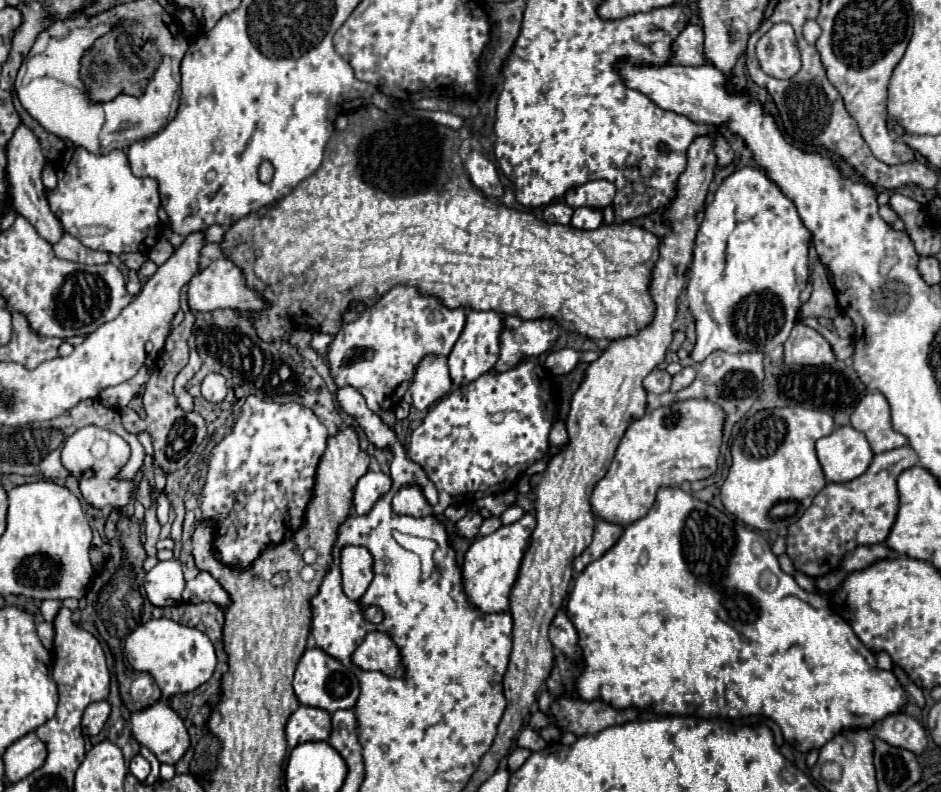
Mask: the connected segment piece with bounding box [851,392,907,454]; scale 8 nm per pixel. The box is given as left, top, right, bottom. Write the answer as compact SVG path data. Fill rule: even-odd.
M879 392L867 394L859 402L855 412L851 414L851 426L867 436L869 446L875 454L895 450L907 444L907 438L893 430L889 402Z

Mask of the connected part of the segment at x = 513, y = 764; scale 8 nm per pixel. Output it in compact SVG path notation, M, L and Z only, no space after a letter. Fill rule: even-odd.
M515 748L515 750L511 752L509 760L507 760L507 768L509 768L511 772L515 772L515 770L529 758L529 754L531 754L531 750L527 750L527 748Z

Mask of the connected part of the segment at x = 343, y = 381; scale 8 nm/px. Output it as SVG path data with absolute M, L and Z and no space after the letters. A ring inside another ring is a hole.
M397 286L391 292L387 292L375 306L367 308L363 304L353 304L349 312L343 316L345 324L339 334L335 334L333 344L327 350L327 362L331 366L331 374L337 382L337 386L353 386L357 388L363 398L367 400L367 406L373 412L387 412L393 410L393 406L401 400L405 386L413 380L413 372L417 370L417 364L425 356L449 356L453 342L459 338L463 324L465 324L465 310L447 310L443 304L439 304L435 298L423 298L417 294L415 288L409 286Z

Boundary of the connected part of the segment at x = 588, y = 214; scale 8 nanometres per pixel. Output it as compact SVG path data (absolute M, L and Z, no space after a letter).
M575 208L571 218L571 226L581 230L595 230L601 226L601 222L603 222L603 214L593 208Z

